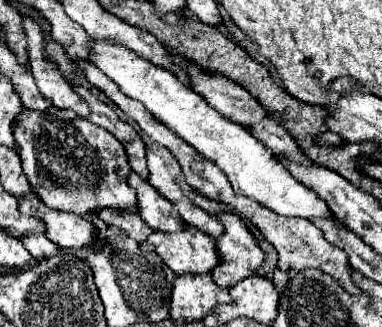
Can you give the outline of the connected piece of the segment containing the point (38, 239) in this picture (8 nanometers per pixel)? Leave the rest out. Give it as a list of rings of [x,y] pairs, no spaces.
[[[28,235],[28,237],[22,237],[22,243],[32,253],[32,257],[36,261],[42,261],[42,257],[52,257],[60,249],[58,245],[54,245],[52,241],[48,241],[48,237],[44,237],[44,235]]]

